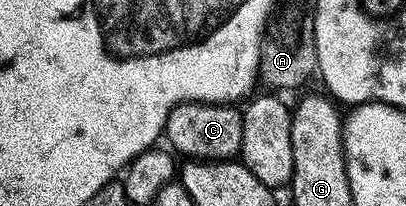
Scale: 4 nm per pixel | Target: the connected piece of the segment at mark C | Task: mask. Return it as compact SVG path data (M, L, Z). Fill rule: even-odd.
M229 102L177 103L168 113L164 139L179 156L194 161L230 161L242 150L242 111Z

